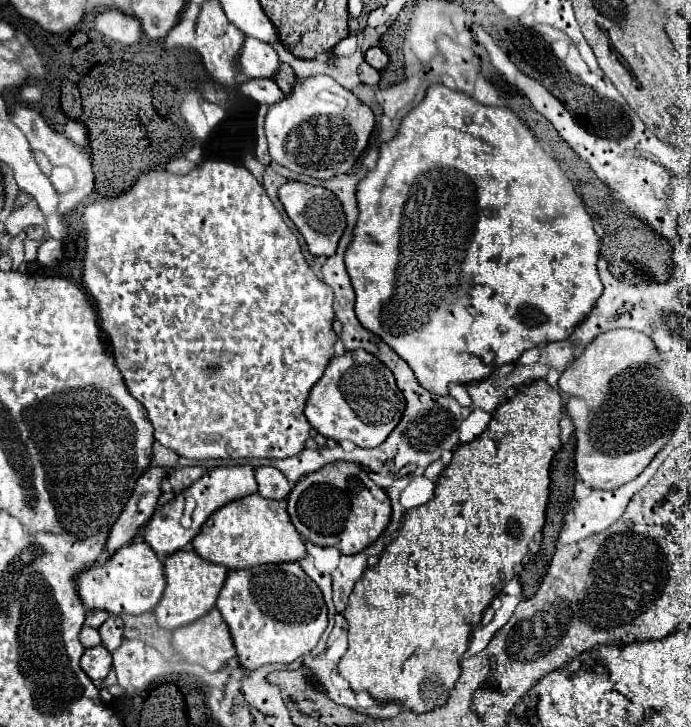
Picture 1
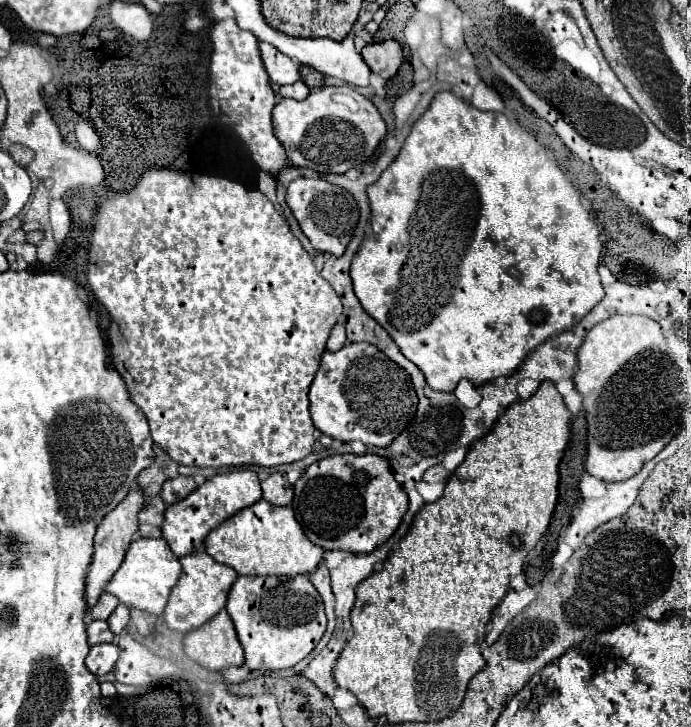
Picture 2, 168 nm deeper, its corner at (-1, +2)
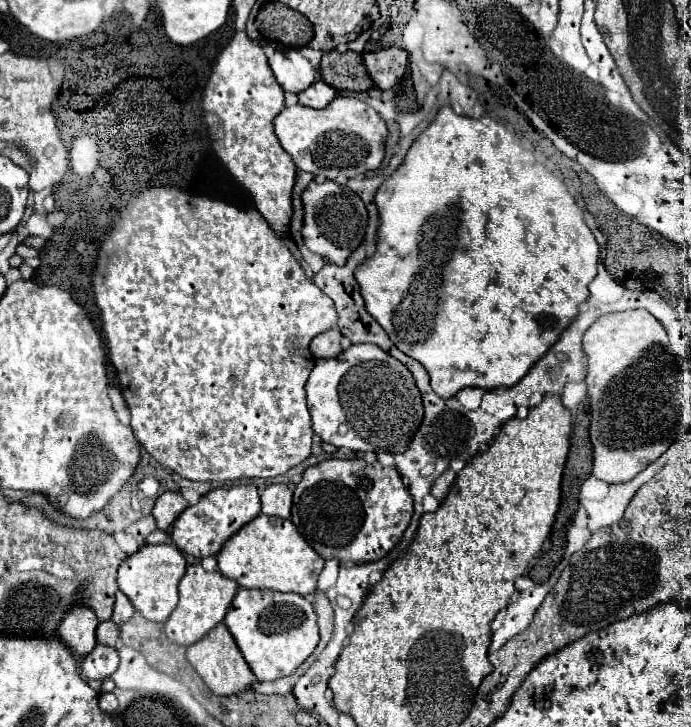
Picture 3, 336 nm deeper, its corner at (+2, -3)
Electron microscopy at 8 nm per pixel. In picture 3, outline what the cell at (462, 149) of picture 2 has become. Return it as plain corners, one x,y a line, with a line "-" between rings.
449,106
441,108
429,128
411,144
403,164
381,184
375,202
381,218
377,252
355,270
355,278
361,286
361,296
365,298
365,308
383,326
391,342
401,352
423,364
423,368
431,376
431,386
435,394
441,398
453,398
459,390
467,386
477,386
485,390
515,386
529,372
529,368
559,340
559,334
577,318
579,304
585,302
589,296
587,284
597,276
599,244
595,242
593,232
585,224
579,204
561,184
561,180
557,180
535,158
531,150
525,150
521,146
515,132
507,130
501,122
489,116
477,120
469,116
459,116

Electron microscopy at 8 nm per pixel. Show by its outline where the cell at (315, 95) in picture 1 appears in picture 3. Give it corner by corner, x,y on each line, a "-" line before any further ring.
339,96
323,110
301,104
287,106
275,118
275,134
299,170
323,174
329,180
343,180
379,168
383,160
387,124
379,112
365,102

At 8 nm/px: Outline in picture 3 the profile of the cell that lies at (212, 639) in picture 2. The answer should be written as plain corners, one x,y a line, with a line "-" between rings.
223,622
217,624
197,644
187,648
187,660
193,664
197,674
211,688
211,692
215,692
217,696
233,696
237,692
243,692
243,690
251,688
257,682
257,678
253,676
251,668
245,664
245,660
243,660
239,648
237,648
233,636
229,634
229,630
227,630
227,626

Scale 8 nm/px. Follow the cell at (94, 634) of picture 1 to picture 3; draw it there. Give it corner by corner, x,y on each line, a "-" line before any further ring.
111,620
101,622
101,624
97,626
97,642
99,642
99,644
115,646
117,638
119,638
119,626
117,626
117,624
113,624

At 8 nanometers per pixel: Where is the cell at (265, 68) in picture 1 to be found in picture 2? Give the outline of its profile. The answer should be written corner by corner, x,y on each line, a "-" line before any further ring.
260,43
260,55
266,67
266,73
274,85
292,85
300,79
298,65
290,57
282,55
276,47
268,43

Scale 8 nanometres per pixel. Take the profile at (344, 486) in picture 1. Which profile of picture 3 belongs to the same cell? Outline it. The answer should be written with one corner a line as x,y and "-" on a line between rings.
323,460
321,464
307,468
303,480
297,484
293,492
291,522
297,526
299,534
315,548
315,552
325,560
339,558
343,562
361,564
375,562
387,556
389,550
395,546
393,538
403,538
411,514
413,498
409,496
409,490
403,486
401,476
395,468
387,468
381,464
367,466
363,460

